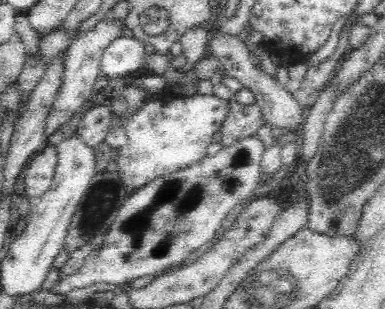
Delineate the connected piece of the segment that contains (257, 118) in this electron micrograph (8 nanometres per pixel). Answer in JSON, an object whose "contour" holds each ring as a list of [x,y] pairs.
{"contour":[[[233,99],[228,102],[226,114],[224,114],[221,144],[230,146],[239,140],[256,136],[259,127],[263,124],[265,122],[256,103],[243,105]]]}

